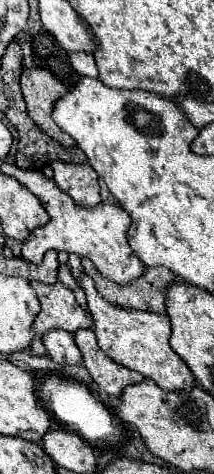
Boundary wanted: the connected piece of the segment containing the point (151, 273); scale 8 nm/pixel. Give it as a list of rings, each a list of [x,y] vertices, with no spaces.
[[[82,259],[82,265],[84,265],[84,273],[94,279],[96,289],[106,301],[124,309],[166,313],[164,291],[176,281],[176,275],[172,275],[172,271],[164,267],[156,267],[156,269],[148,267],[144,275],[132,281],[130,285],[116,285],[104,275],[100,275],[88,259]]]

